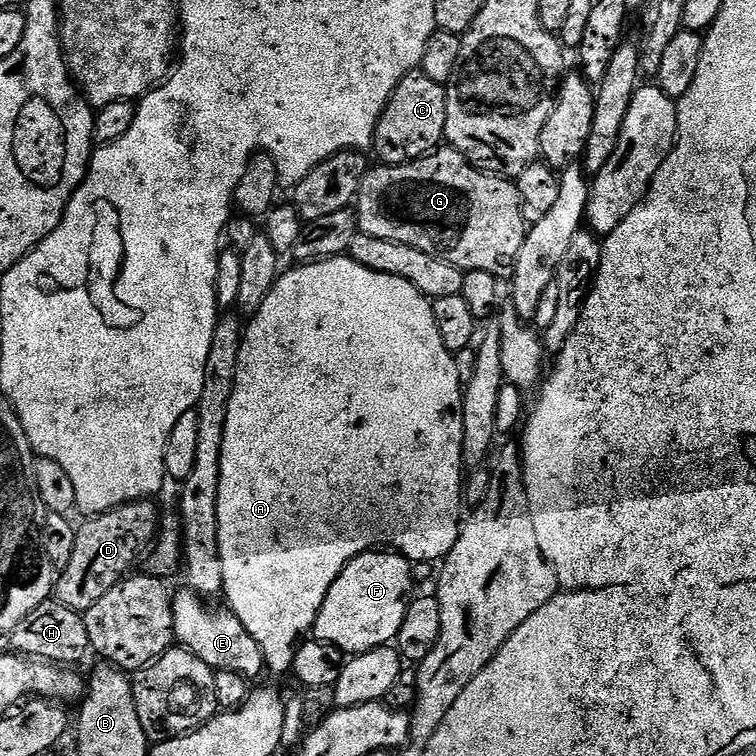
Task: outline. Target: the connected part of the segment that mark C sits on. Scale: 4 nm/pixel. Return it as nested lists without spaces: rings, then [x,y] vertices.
[[[419,70],[409,72],[406,78],[400,80],[400,85],[394,90],[394,94],[388,100],[384,112],[380,115],[380,121],[376,127],[376,139],[374,152],[381,156],[385,165],[409,164],[412,160],[420,160],[441,147],[446,130],[446,110],[448,109],[448,93],[445,85],[426,78],[426,74]]]

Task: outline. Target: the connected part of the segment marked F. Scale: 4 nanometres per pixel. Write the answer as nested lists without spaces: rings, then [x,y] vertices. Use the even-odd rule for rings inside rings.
[[[373,550],[354,558],[342,570],[342,574],[338,574],[334,586],[330,586],[326,594],[326,602],[322,602],[322,610],[318,614],[314,629],[315,639],[338,646],[346,654],[363,653],[391,645],[402,630],[402,622],[406,618],[410,603],[408,591],[412,588],[412,568],[413,561],[395,550]]]

